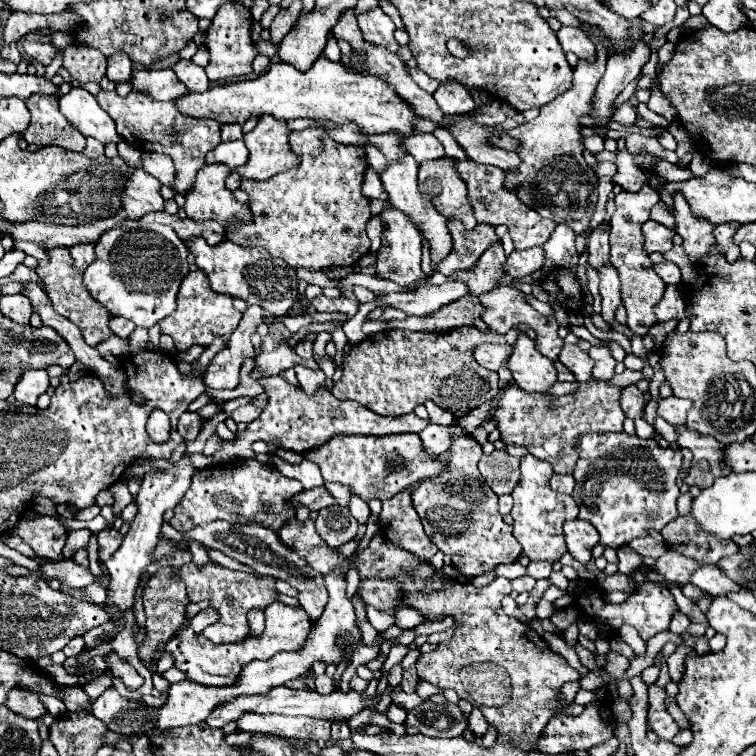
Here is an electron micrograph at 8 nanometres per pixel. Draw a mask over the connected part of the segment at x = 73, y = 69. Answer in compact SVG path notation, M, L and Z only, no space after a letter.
M70 44L64 50L64 64L62 64L74 80L88 82L88 80L102 80L106 72L106 58L94 50Z

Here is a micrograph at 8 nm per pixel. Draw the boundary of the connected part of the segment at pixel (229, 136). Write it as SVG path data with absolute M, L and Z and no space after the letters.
M224 124L220 130L220 138L222 138L222 142L242 140L242 128L238 124Z

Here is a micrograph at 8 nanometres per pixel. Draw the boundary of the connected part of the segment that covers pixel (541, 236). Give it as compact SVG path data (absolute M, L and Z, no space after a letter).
M460 160L460 162L456 162L456 172L468 186L468 202L474 210L474 218L478 220L478 224L490 224L490 226L504 224L504 226L508 226L508 234L514 242L514 248L542 246L550 238L552 230L556 228L556 222L542 218L532 208L526 208L514 196L514 192L506 192L506 188L502 188L504 172L500 168L494 168L488 164L478 164L472 160Z

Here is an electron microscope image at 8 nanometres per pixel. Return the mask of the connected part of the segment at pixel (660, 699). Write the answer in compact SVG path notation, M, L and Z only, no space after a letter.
M652 684L648 688L648 698L650 698L650 708L648 708L648 728L662 740L672 740L678 734L678 724L672 720L672 716L666 712L664 706L664 696L666 690L662 686Z

